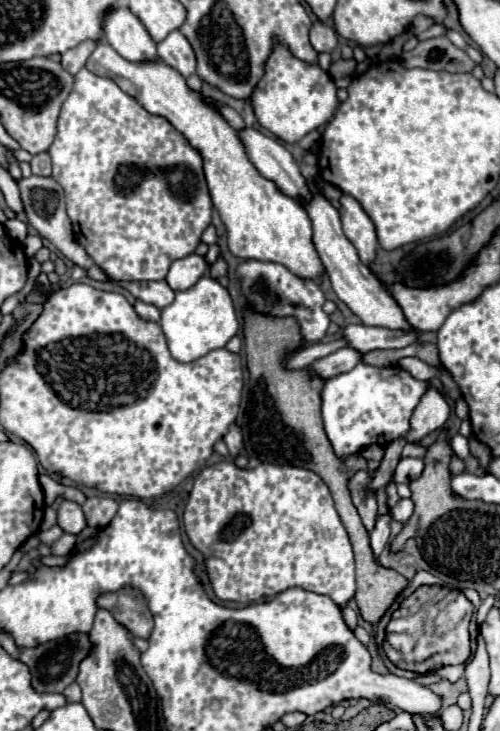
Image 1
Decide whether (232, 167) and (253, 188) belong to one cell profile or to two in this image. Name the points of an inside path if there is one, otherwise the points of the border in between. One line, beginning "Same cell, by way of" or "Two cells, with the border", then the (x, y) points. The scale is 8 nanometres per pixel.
Same cell, by way of (242, 173)

